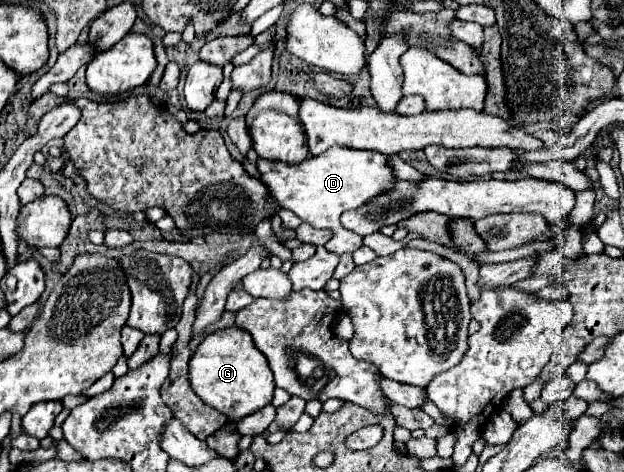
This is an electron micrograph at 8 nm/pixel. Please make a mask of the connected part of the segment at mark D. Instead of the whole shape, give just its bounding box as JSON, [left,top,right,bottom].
[258,148,396,232]

